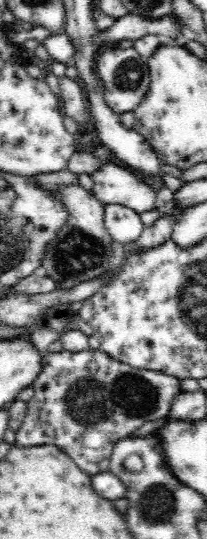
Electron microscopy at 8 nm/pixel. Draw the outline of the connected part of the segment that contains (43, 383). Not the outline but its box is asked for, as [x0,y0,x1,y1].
[17,351,181,475]

